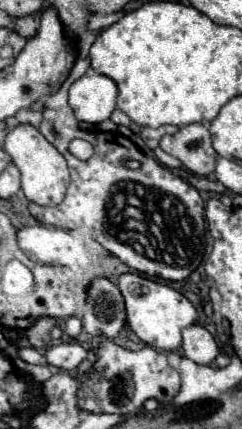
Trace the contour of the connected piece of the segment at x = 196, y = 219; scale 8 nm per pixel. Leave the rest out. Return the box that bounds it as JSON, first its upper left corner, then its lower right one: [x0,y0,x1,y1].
[30,109,206,281]

